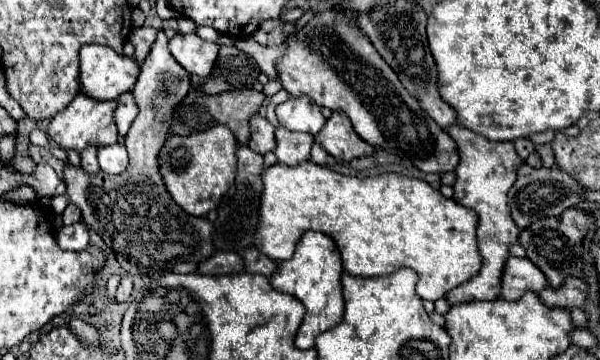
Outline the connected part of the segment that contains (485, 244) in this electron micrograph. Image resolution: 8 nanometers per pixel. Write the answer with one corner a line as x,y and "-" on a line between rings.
456,124
444,128
448,136
458,144
460,152
460,164
456,166
456,184
454,184
454,200
468,210
474,210
478,216
478,230
476,230
476,242
478,242
478,252
482,256
482,268
478,276
470,278
468,282
456,286
454,290
448,292
448,302
458,304
458,302
468,302
468,300
494,300
500,296
500,276
502,276
502,266
506,262
508,246
510,242
518,240
520,228
510,218
508,210
508,200
506,194
512,188
516,180
516,166
522,164
522,160
514,152
512,142
488,142
484,136
474,134
472,130
460,128

